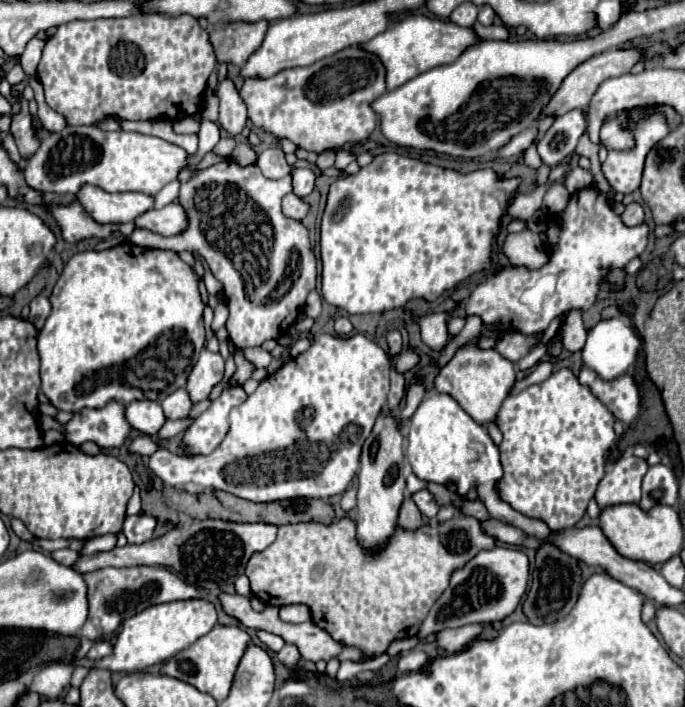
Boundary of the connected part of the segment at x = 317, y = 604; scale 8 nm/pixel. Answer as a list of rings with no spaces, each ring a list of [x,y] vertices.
[[[458,514],[446,522],[428,522],[412,532],[396,526],[384,546],[368,550],[356,538],[356,522],[344,516],[340,520],[336,518],[332,524],[300,522],[278,526],[278,538],[264,552],[254,552],[248,560],[246,576],[250,580],[252,594],[264,604],[306,604],[316,626],[324,628],[344,646],[358,646],[366,656],[372,656],[382,654],[390,642],[398,638],[416,636],[428,610],[448,586],[450,574],[456,568],[462,568],[472,556],[476,556],[476,552],[492,550],[494,546],[496,540],[484,532],[476,518]]]

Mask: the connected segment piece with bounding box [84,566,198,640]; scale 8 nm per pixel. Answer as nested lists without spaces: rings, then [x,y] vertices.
[[[160,566],[102,568],[98,572],[84,576],[84,580],[88,584],[88,604],[90,604],[90,614],[84,628],[84,636],[88,640],[98,640],[114,634],[122,620],[126,620],[128,616],[134,616],[136,612],[142,612],[148,606],[172,602],[172,600],[198,598],[196,588],[192,588],[190,584],[180,580],[176,574]]]

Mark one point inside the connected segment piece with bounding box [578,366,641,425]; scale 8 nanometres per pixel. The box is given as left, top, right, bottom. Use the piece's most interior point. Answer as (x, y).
(621, 396)

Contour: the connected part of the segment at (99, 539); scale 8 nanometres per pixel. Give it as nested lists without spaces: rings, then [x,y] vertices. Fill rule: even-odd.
[[[104,534],[104,536],[94,536],[84,542],[82,554],[94,554],[94,552],[106,552],[116,546],[116,536],[114,534]]]

